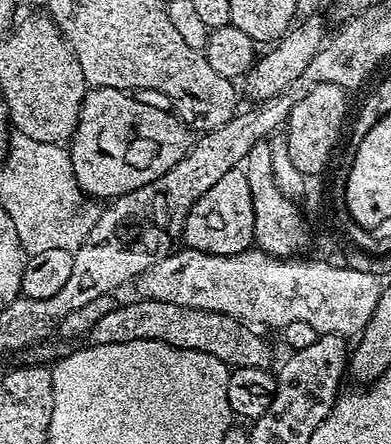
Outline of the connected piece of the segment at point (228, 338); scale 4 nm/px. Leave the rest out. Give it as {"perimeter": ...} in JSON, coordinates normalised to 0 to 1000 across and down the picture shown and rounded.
{"perimeter":[[[338,671],[338,682],[299,687],[228,750],[217,757],[220,770],[235,782],[248,777],[309,777],[320,768],[412,768],[422,777],[442,777],[486,791],[535,795],[535,804],[555,804],[583,831],[606,827],[678,827],[691,829],[693,782],[660,755],[665,748],[650,734],[634,732],[619,718],[598,718],[563,700],[527,700],[524,696],[483,696],[473,687],[432,687],[432,678],[399,673]]]}

